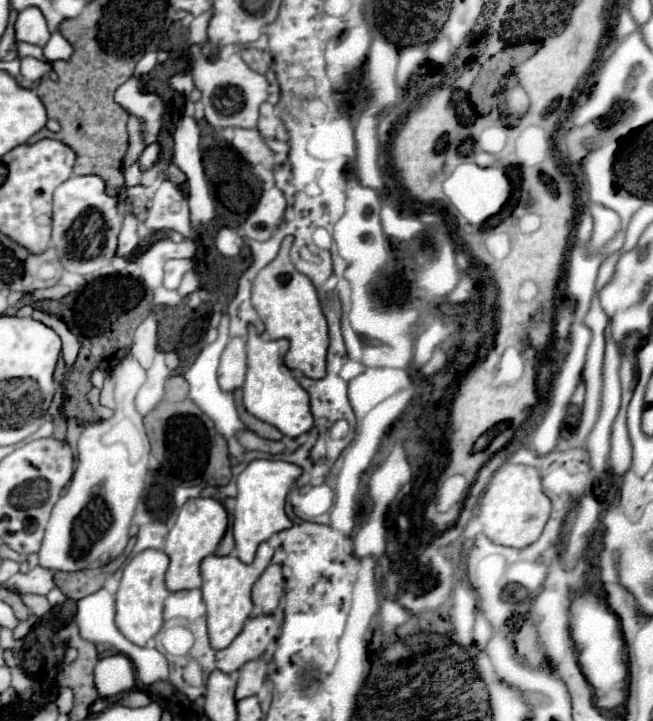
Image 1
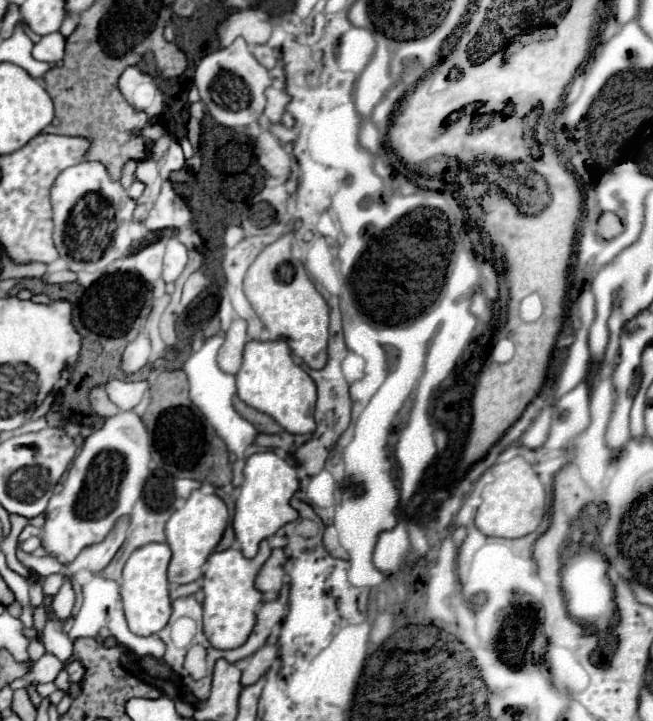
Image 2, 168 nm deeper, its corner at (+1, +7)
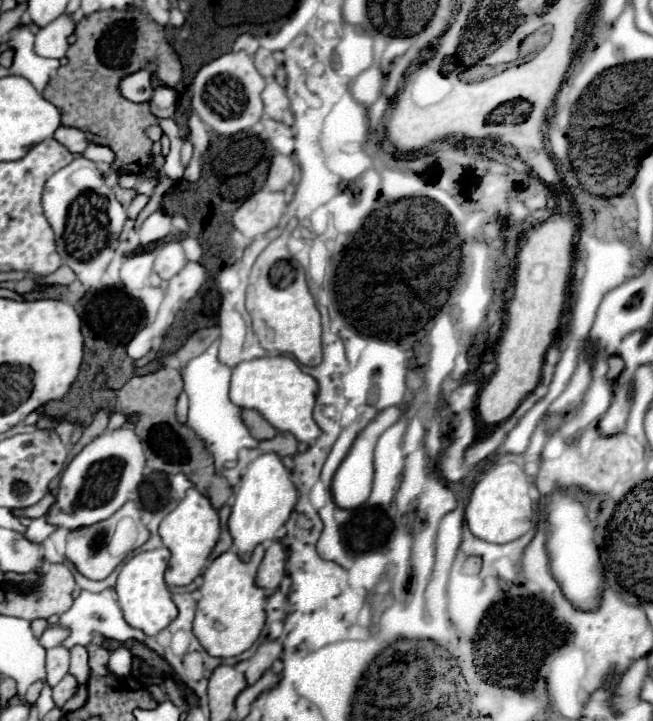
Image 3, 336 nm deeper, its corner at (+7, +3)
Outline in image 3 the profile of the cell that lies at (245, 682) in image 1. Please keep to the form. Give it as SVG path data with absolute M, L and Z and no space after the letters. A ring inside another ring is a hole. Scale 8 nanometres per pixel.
M268 641L262 643L256 651L256 655L248 661L248 669L246 669L246 681L248 685L254 685L264 671L270 669L270 665L280 657L282 653L282 643L280 641Z

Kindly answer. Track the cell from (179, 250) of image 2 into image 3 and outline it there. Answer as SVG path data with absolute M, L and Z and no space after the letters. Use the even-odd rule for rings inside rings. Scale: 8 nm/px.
M170 241L170 243L164 243L164 245L160 247L160 253L158 253L156 261L154 261L154 271L156 271L164 281L168 281L168 279L172 279L186 263L188 263L188 259L186 259L180 243L178 243L178 241Z

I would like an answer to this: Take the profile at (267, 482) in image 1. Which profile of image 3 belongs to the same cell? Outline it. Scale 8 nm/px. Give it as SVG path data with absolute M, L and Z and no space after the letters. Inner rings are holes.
M262 453L246 467L228 519L228 531L242 561L248 561L252 557L256 545L276 539L278 529L288 521L290 513L294 511L296 501L298 491L290 481L290 471L286 471L276 453Z

